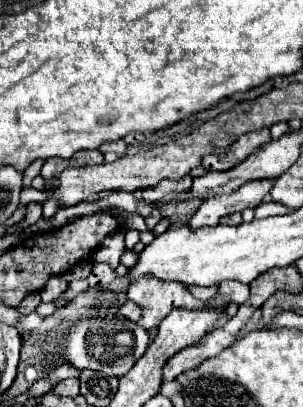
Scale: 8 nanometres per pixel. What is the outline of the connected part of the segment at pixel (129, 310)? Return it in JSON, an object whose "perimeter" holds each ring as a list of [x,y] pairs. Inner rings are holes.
{"perimeter":[[[126,301],[126,303],[118,309],[118,313],[120,313],[122,317],[130,319],[130,321],[138,321],[138,319],[142,317],[142,309],[140,309],[134,301]]]}

